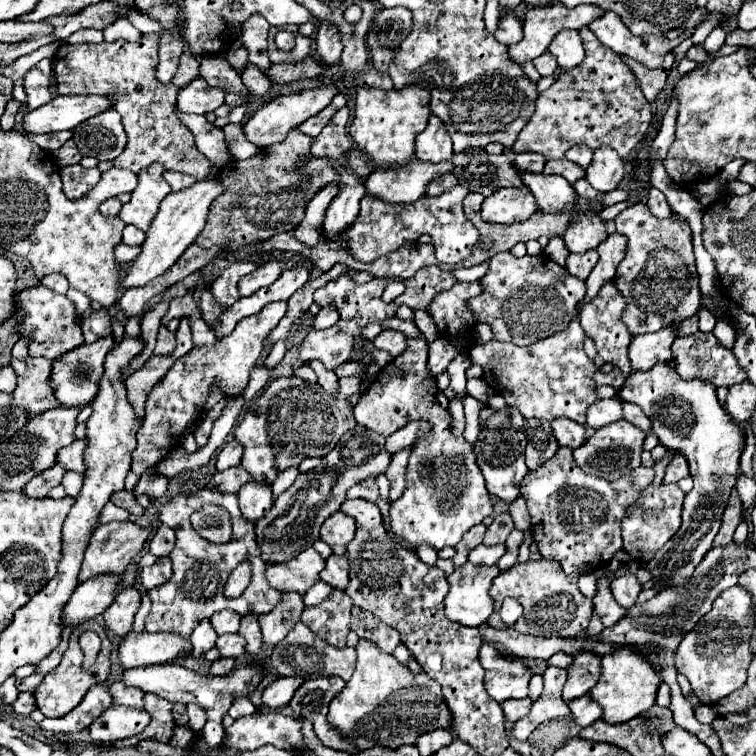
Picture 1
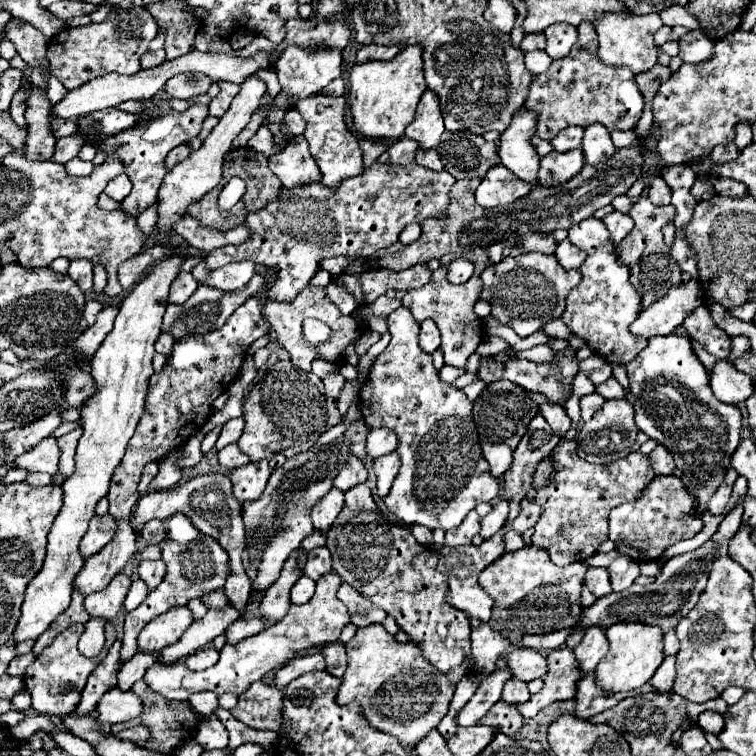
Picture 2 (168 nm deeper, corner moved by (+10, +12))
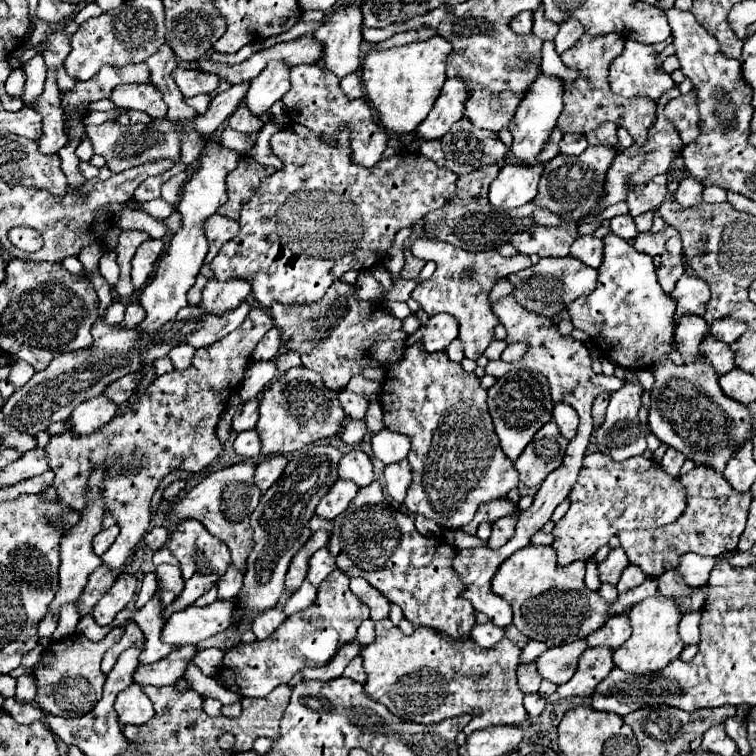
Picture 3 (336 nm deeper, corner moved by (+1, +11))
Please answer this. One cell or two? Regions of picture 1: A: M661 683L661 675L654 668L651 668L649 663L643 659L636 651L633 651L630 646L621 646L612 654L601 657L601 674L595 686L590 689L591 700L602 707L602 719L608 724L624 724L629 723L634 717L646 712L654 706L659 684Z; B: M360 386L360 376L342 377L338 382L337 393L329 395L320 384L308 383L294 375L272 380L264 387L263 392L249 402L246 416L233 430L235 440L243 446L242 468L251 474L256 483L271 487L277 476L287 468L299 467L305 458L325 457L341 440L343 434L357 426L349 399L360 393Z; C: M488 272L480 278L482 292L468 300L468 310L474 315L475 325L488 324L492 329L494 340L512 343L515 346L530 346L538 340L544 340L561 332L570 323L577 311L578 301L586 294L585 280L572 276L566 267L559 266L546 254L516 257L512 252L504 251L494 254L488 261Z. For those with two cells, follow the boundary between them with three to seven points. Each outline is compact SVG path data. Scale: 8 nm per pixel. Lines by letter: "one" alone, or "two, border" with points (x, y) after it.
A: one
B: one
C: one

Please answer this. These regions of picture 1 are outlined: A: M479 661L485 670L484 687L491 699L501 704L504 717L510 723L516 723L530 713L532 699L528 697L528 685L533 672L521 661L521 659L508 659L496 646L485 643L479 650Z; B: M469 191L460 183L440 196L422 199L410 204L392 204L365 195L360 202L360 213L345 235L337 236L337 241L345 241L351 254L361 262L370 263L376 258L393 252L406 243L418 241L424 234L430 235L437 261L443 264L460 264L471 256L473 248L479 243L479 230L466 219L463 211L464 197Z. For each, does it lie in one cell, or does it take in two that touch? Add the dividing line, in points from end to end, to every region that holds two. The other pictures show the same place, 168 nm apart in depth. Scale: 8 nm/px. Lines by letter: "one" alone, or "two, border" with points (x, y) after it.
A: two, border (527, 697), (506, 699), (501, 705)
B: one

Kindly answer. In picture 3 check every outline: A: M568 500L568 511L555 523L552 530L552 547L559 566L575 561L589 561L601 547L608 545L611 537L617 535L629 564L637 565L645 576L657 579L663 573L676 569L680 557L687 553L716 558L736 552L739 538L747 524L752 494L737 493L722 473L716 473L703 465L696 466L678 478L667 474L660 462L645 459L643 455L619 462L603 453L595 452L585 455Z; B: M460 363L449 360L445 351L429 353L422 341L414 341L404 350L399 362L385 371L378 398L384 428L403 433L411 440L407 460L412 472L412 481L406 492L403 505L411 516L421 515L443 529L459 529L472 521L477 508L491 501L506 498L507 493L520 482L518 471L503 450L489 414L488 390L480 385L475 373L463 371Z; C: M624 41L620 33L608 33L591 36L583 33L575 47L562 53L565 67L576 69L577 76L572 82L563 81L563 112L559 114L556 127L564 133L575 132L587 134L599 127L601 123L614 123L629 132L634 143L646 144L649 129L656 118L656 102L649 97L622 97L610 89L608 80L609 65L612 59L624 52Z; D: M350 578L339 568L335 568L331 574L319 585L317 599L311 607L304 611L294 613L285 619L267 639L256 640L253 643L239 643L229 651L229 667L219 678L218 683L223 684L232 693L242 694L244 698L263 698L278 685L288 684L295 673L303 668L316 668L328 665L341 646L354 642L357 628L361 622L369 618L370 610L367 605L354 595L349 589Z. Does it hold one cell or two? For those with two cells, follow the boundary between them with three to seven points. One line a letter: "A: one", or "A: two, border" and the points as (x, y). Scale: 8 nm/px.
A: two, border (678, 478), (685, 492), (685, 507), (682, 513), (660, 527), (622, 529), (616, 534)
B: one
C: one
D: one

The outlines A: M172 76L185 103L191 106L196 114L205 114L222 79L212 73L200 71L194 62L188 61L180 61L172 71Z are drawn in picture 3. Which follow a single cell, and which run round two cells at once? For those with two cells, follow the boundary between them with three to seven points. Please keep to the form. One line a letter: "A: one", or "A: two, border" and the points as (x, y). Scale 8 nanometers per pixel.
A: two, border (212, 95), (209, 93), (199, 93), (192, 97), (184, 98)

